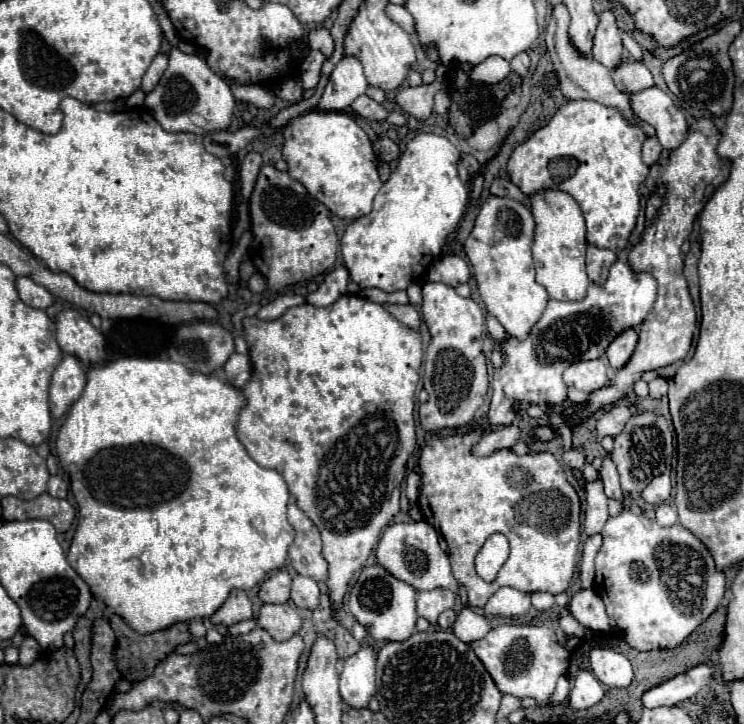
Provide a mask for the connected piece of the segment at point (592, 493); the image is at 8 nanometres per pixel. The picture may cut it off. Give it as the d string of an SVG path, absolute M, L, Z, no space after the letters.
M603 482L587 484L587 510L585 510L585 532L589 536L599 534L609 518L607 512L607 496L603 494Z

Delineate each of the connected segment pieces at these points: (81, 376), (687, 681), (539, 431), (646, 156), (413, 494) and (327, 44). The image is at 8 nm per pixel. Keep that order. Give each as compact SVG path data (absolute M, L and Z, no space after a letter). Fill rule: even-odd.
M63 356L57 366L51 388L49 388L49 408L53 418L61 418L71 404L83 394L85 388L85 368L75 356Z
M701 664L693 670L687 670L685 674L679 674L677 678L671 678L669 682L663 682L661 686L655 686L647 690L641 698L645 708L659 708L659 706L675 706L691 696L695 696L703 686L709 686L715 680L713 666Z
M535 426L533 428L533 440L539 440L539 442L549 442L557 436L557 432L553 430L553 426Z
M647 138L645 144L643 144L643 162L647 166L651 166L653 162L657 162L657 158L659 158L659 154L663 150L663 148L655 148L655 146L657 146L657 142L653 138Z
M409 472L405 494L407 494L407 498L409 498L411 504L417 502L417 496L419 496L419 474L417 472Z
M315 28L307 34L307 44L311 50L321 50L325 56L333 54L333 38L329 30L325 28Z

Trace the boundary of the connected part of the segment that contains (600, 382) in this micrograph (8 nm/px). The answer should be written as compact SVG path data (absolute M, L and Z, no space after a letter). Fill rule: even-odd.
M581 360L565 368L563 380L567 386L573 386L589 394L605 386L609 376L607 376L607 366L603 364L603 360Z

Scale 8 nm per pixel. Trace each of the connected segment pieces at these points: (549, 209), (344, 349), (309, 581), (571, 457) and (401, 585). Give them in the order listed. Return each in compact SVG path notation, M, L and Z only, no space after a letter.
M543 190L531 196L531 212L537 222L533 242L537 282L547 288L553 300L583 300L589 280L585 272L585 220L579 204L565 192Z
M345 294L343 298L345 300L339 298L337 302L333 302L331 306L325 306L325 308L319 308L313 304L301 304L301 306L285 310L285 314L281 318L269 320L269 322L259 320L259 318L243 320L243 338L249 346L253 374L251 374L249 382L241 388L247 402L239 414L239 422L237 422L237 436L239 436L239 442L245 446L247 454L259 466L273 468L275 472L279 472L283 476L297 506L307 514L307 518L315 524L315 528L321 534L321 542L323 542L321 554L329 564L329 574L327 574L325 586L327 586L333 614L337 610L341 610L347 586L349 586L351 578L365 566L365 560L373 552L381 530L399 512L399 496L401 496L401 482L405 478L405 464L417 446L413 406L415 406L415 388L419 382L419 370L421 370L421 360L423 360L421 334L417 330L409 330L409 328L401 326L381 304L363 304L361 298L357 298L361 304L351 304L351 294Z
M299 574L293 578L291 600L293 600L293 604L295 604L297 608L309 608L309 610L317 608L319 596L321 596L319 584L317 584L313 578L309 578L309 576L299 576Z
M579 446L579 448L569 448L563 452L563 462L569 466L569 468L577 468L581 470L583 464L585 464L585 450Z
M377 564L361 570L349 596L349 608L357 618L357 622L367 628L373 640L403 642L415 634L415 622L417 622L415 600L417 600L417 590L413 586L393 578L385 568Z

